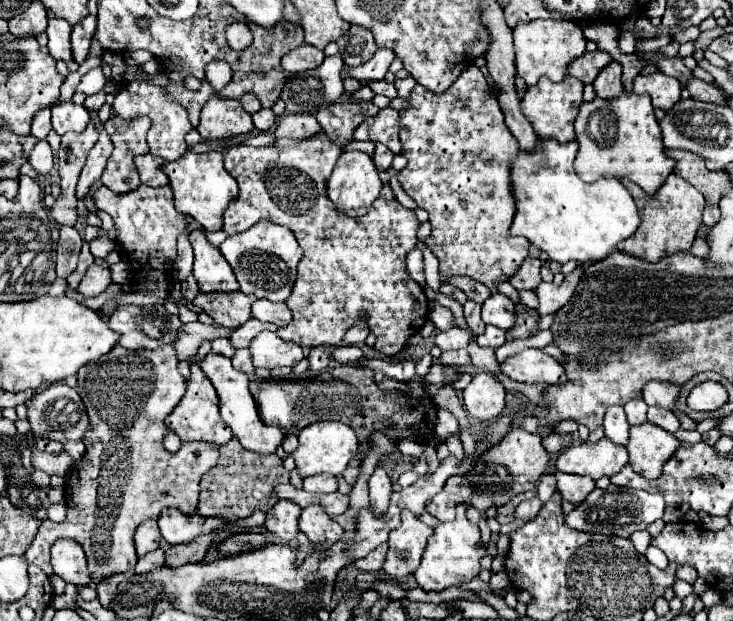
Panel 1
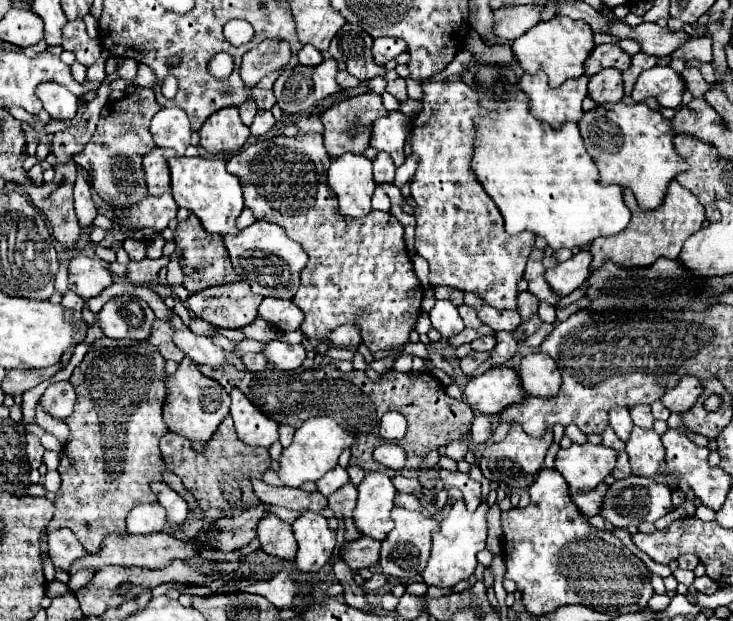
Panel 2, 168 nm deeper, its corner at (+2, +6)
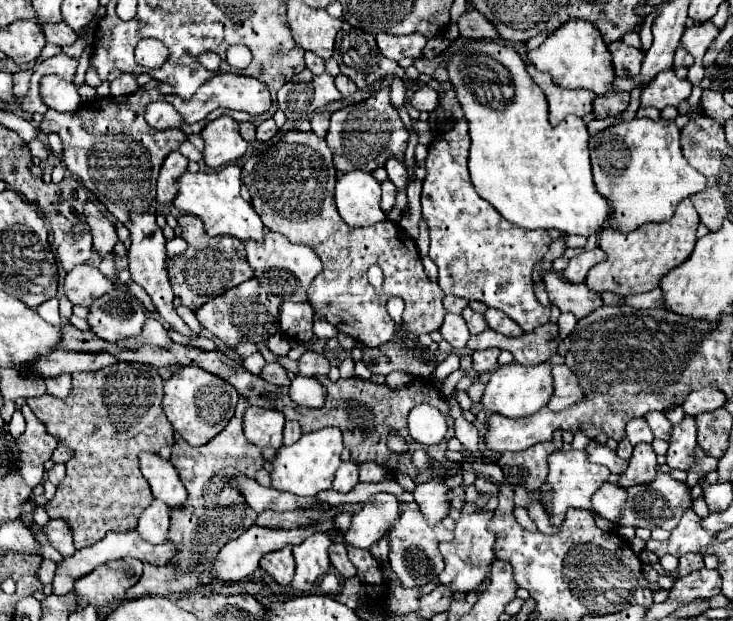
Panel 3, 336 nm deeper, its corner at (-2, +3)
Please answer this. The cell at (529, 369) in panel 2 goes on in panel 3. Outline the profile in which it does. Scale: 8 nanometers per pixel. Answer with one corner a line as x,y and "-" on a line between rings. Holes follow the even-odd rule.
552,365
552,377
554,377
554,393
546,405
548,409
562,411
564,407
582,399
578,379
566,365

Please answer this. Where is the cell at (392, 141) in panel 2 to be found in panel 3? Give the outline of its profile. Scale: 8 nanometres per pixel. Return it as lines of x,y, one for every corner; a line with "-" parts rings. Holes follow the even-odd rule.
390,157
384,167
386,167
386,171
388,171
388,179
390,179
398,189
404,189
404,187
406,187
406,179
408,179
408,173
406,173
404,163
398,161
396,157

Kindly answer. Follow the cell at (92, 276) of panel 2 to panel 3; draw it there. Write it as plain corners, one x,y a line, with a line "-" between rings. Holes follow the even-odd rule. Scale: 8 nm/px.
92,263
76,265
64,279
64,293
74,305
90,307
98,297
110,293
114,283

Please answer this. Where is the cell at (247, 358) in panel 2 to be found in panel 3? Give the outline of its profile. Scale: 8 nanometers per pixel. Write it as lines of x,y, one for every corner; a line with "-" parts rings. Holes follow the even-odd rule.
266,363
260,371
260,377
264,377
272,385
290,385
290,379
286,375
286,369
278,363

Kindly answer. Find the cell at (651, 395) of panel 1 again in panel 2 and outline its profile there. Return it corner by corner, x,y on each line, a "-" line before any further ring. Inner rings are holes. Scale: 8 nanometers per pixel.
684,376
676,388
672,388
672,390
668,390
668,394
664,394
662,402
668,406
670,412
682,414
696,404
702,390
704,390
702,380
698,380
696,376

